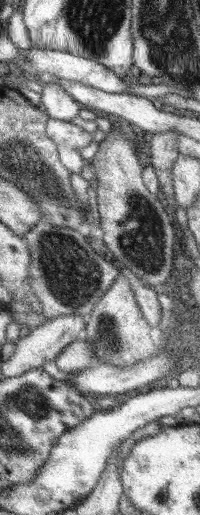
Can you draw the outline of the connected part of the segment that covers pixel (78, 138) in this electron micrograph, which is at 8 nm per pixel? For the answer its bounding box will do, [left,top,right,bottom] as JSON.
[47,118,93,174]

